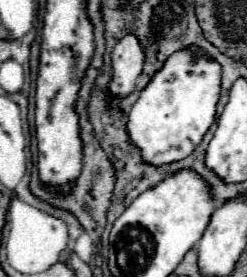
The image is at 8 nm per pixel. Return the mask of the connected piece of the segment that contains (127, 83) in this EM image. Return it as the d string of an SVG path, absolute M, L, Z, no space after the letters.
M125 34L113 50L111 64L113 64L113 80L109 86L111 96L127 96L133 92L137 78L143 72L145 50L135 34Z

